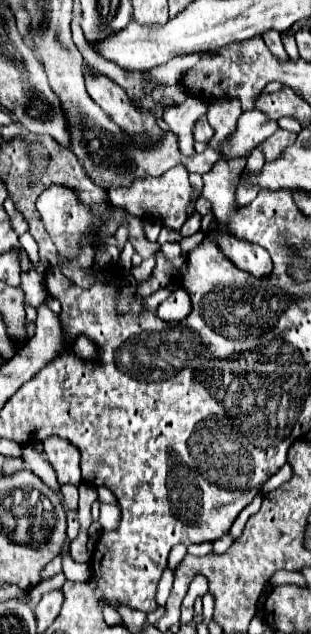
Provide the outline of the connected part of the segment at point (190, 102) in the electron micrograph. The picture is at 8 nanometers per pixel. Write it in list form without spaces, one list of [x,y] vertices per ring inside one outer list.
[[[187,97],[183,103],[167,106],[163,110],[163,120],[167,122],[171,134],[177,136],[177,144],[179,144],[181,154],[185,154],[185,156],[195,154],[191,128],[197,122],[197,118],[203,116],[205,112],[207,112],[207,104],[195,97]]]

